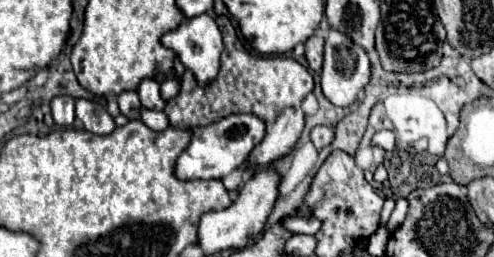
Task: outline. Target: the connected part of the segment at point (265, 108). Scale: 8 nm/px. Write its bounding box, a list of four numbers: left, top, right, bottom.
[164,16,314,166]

